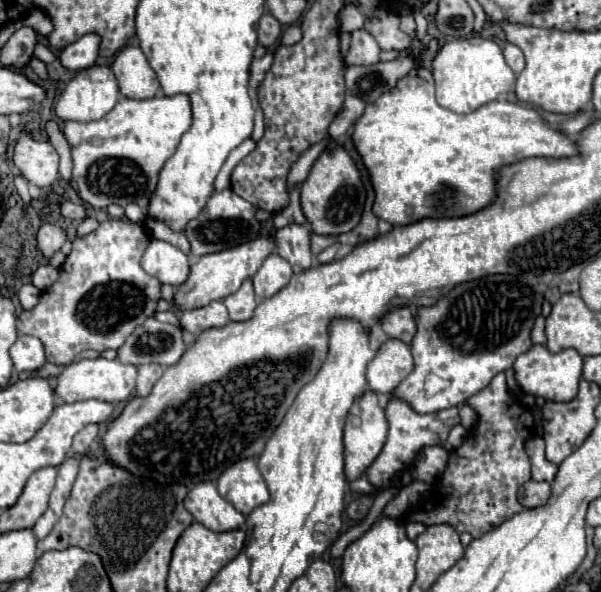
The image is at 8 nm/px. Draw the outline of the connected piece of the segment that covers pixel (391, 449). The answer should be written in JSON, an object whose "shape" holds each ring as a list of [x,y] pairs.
{"shape":[[[390,397],[388,407],[386,407],[386,419],[388,419],[388,439],[386,445],[382,449],[382,453],[378,455],[378,459],[368,467],[366,477],[370,479],[370,483],[374,483],[376,487],[388,487],[394,481],[394,475],[400,471],[406,471],[414,457],[418,455],[418,451],[422,447],[428,445],[442,445],[450,433],[450,429],[460,421],[458,417],[458,407],[450,407],[438,413],[428,413],[428,415],[420,415],[416,413],[406,401]]]}

